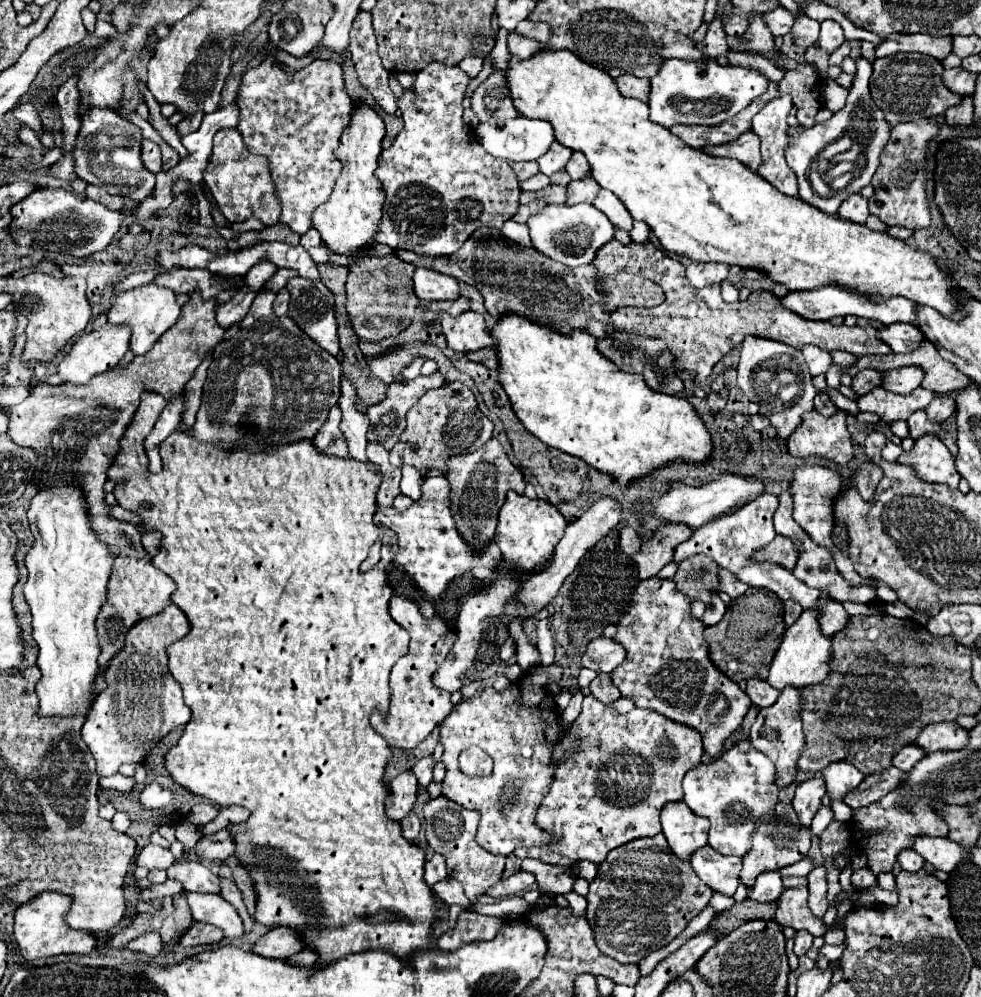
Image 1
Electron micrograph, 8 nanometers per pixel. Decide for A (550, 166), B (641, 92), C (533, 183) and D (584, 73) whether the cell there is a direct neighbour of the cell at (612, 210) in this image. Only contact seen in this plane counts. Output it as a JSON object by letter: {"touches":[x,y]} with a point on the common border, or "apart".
{"A":"apart","B":"apart","C":"apart","D":{"touches":[621,201]}}

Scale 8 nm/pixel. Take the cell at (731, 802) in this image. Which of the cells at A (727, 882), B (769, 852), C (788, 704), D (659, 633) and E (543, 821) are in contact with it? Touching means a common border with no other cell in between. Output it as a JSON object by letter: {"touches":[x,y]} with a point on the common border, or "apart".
{"A":{"touches":[722,853]},"B":{"touches":[754,827]},"C":{"touches":[768,758]},"D":{"touches":[719,752]},"E":{"touches":[691,768]}}

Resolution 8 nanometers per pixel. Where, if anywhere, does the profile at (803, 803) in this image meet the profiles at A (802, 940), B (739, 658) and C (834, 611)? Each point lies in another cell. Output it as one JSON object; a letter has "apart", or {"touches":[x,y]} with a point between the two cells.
{"A":"apart","B":"apart","C":"apart"}

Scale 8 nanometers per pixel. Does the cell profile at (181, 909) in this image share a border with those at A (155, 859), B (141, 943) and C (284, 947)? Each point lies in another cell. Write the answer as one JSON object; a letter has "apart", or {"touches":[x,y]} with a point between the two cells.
{"A":"apart","B":{"touches":[148,932]},"C":"apart"}

